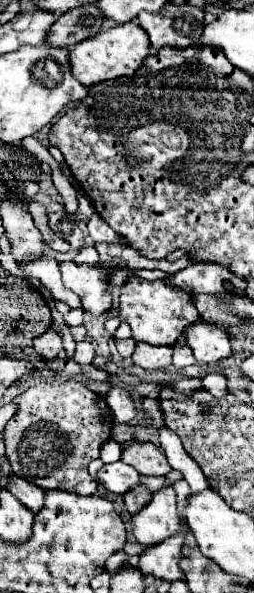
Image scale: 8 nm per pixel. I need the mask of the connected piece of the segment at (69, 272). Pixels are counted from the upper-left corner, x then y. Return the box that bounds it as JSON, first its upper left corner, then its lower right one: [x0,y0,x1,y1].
[62,259,126,315]

